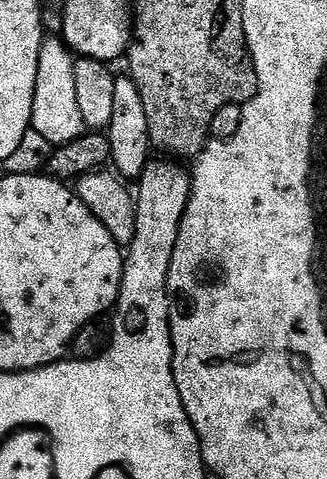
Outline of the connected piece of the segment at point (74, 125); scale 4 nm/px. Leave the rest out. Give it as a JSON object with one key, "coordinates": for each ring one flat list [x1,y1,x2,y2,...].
{"coordinates":[[57,36,46,37,39,52,39,72,35,80,35,100,33,101,32,133,38,134,45,142,53,142,54,147,75,140,86,133,79,104,75,101,75,58,64,41]]}

